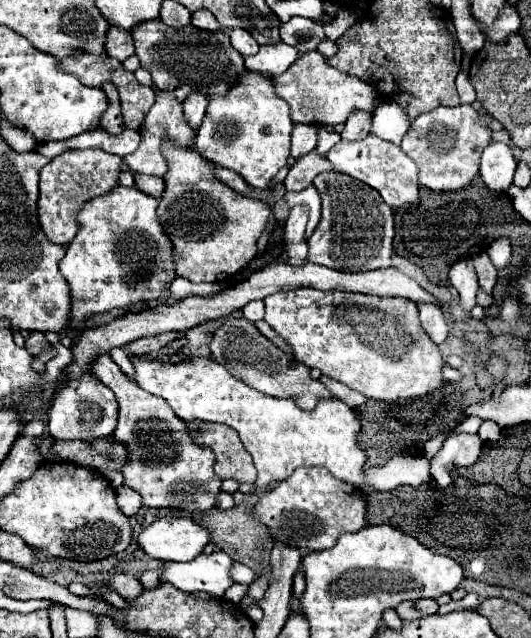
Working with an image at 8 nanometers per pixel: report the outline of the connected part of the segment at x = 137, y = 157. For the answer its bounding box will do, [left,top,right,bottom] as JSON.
[125,92,195,176]

